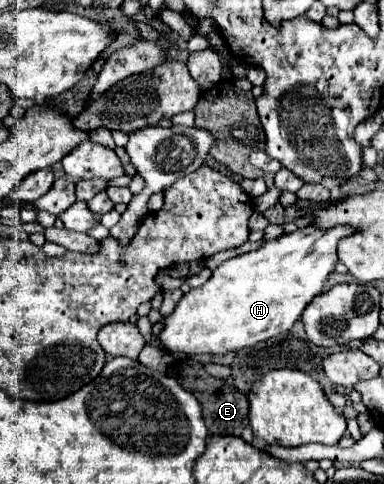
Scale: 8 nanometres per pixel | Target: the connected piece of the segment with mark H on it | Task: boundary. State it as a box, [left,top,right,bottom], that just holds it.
[158,224,354,354]

